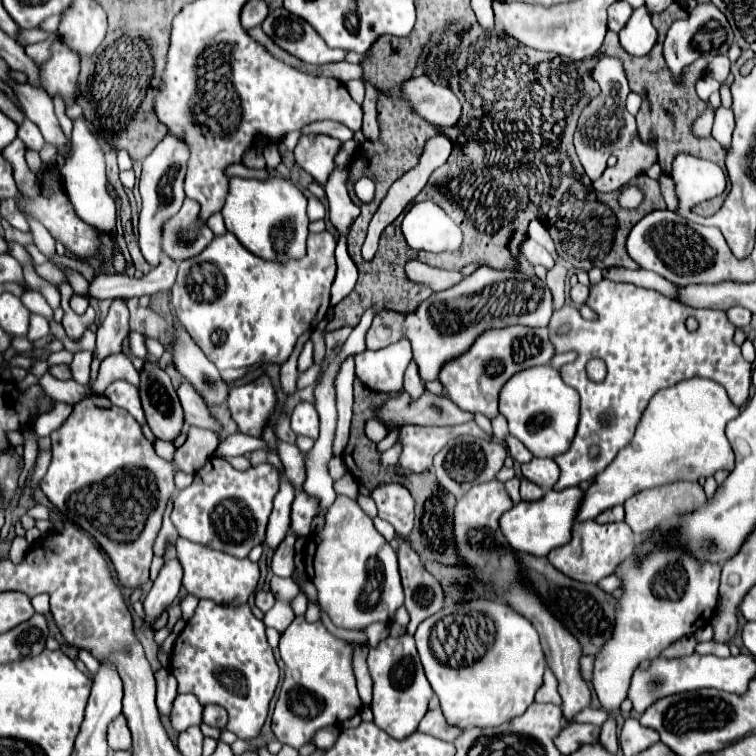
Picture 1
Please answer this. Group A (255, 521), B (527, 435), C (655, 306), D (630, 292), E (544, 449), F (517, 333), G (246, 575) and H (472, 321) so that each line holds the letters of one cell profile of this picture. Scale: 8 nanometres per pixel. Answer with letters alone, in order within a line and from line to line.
A
B E
C D
F
G
H

